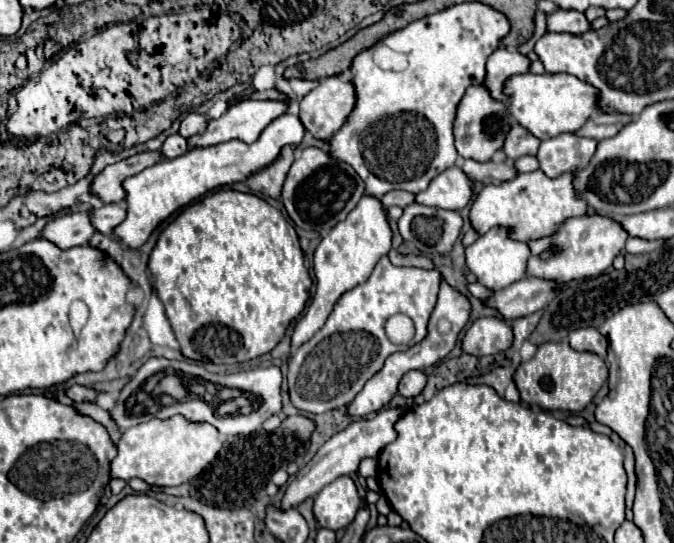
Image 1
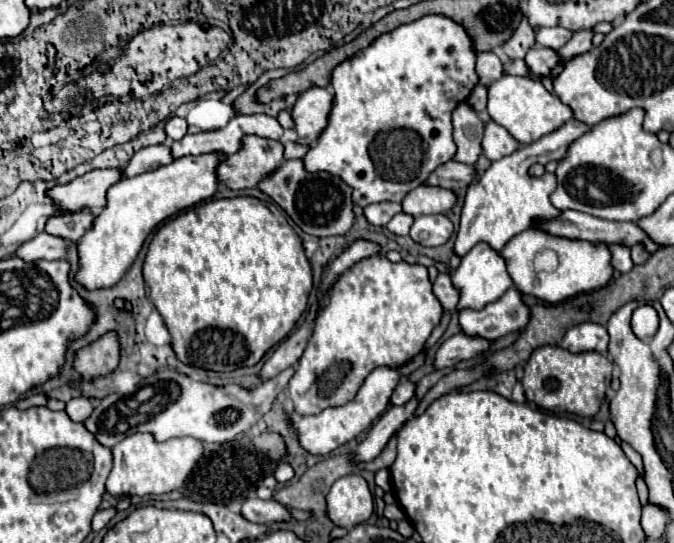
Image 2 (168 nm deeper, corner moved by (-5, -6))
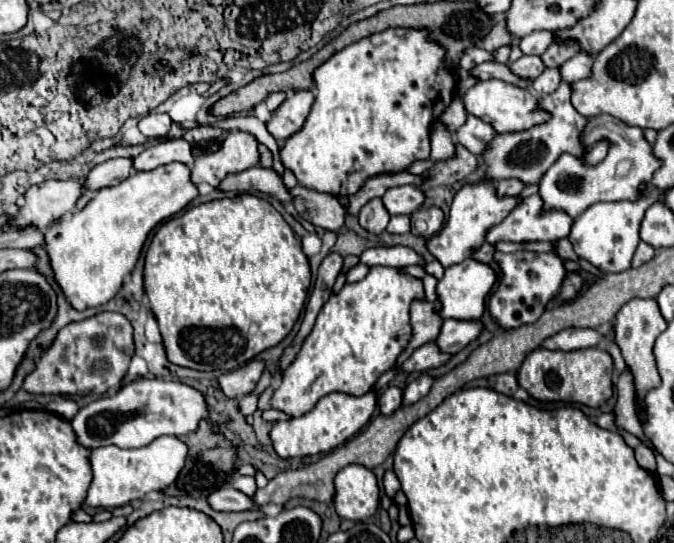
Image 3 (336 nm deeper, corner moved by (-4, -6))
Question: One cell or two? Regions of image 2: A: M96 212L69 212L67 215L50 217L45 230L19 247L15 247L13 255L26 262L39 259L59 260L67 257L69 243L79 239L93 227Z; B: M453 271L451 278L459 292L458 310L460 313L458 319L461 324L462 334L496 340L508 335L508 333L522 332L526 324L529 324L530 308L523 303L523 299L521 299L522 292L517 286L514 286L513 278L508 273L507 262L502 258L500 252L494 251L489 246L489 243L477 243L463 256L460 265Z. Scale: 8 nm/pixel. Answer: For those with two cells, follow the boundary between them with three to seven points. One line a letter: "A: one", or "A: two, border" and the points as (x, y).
A: two, border (44, 231), (56, 234), (68, 243)
B: two, border (513, 286), (499, 298), (488, 302), (480, 308), (468, 307), (459, 310)

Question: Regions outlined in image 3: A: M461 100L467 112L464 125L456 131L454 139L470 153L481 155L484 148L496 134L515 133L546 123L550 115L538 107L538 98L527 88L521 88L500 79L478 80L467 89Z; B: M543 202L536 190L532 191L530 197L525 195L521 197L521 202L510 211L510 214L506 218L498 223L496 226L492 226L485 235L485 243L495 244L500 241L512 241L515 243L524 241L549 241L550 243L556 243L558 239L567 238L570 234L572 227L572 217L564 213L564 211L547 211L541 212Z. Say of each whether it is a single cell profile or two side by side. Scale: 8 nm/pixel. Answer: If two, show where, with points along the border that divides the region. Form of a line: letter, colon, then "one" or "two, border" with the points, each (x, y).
A: two, border (467, 114), (473, 114), (481, 118), (497, 133)
B: one

